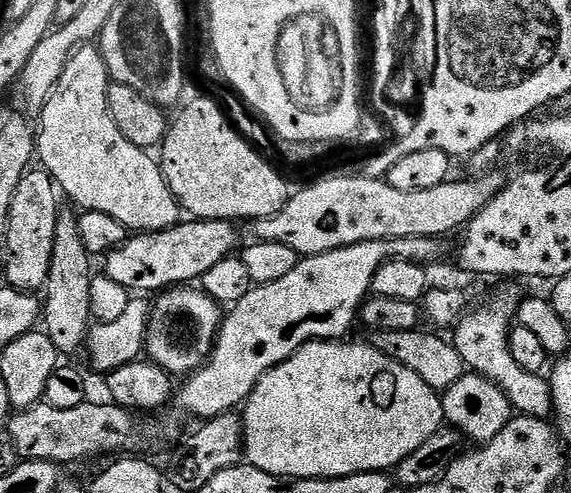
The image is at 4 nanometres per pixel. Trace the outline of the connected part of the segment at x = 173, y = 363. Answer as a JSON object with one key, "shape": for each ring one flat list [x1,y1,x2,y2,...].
{"shape":[[191,285,172,287,156,299,159,300,154,300,151,320,147,323,146,358,172,377,189,376,206,363,215,347,221,322,220,304,213,302,203,290]]}

